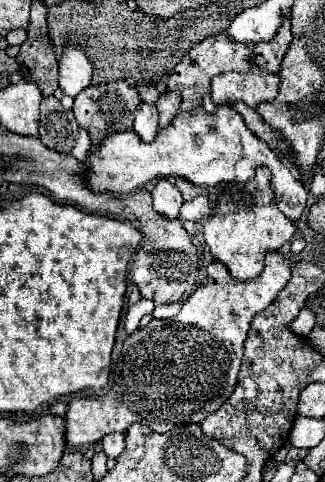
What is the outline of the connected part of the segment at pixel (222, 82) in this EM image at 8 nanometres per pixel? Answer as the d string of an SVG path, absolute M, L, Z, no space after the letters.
M253 63L253 69L247 73L247 75L239 75L239 73L223 73L223 75L215 75L215 79L211 79L211 97L215 101L215 105L225 105L229 101L243 101L245 105L249 105L251 109L257 109L259 103L263 101L269 101L269 99L275 99L279 93L279 75L271 75L271 73L265 73L265 71L259 71L255 69L255 63Z

